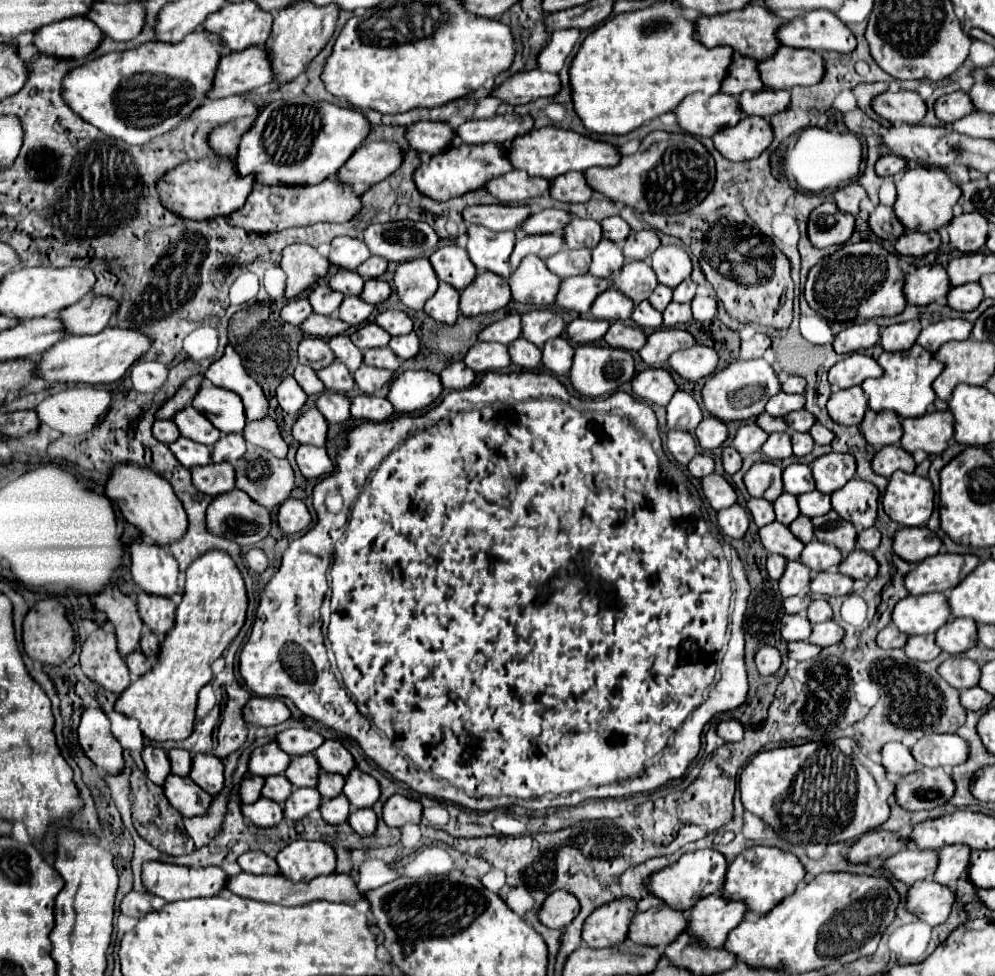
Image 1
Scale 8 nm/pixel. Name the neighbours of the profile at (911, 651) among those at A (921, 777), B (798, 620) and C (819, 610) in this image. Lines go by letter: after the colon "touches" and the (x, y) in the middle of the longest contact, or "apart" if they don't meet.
A: apart
B: apart
C: apart

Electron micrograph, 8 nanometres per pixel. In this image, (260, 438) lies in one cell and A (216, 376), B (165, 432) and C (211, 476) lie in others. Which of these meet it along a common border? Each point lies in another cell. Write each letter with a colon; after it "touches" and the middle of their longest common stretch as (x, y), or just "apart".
A: touches (257, 419)
B: apart
C: apart

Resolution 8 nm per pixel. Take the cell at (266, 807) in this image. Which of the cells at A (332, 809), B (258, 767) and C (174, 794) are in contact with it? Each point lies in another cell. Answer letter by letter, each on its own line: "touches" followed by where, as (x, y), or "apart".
A: apart
B: apart
C: apart

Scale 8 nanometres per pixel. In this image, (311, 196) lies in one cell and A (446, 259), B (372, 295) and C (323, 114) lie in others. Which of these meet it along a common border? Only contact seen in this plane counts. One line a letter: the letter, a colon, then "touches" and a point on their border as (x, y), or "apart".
A: apart
B: apart
C: touches (291, 185)

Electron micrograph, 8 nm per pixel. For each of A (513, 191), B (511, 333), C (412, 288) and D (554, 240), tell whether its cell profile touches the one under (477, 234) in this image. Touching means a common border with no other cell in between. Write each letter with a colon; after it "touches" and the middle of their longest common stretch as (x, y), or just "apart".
A: apart
B: apart
C: apart
D: touches (510, 255)

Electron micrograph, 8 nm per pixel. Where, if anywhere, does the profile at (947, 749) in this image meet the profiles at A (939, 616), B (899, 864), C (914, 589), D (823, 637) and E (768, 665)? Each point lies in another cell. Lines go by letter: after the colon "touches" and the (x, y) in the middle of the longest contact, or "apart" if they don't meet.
A: apart
B: apart
C: apart
D: apart
E: apart

